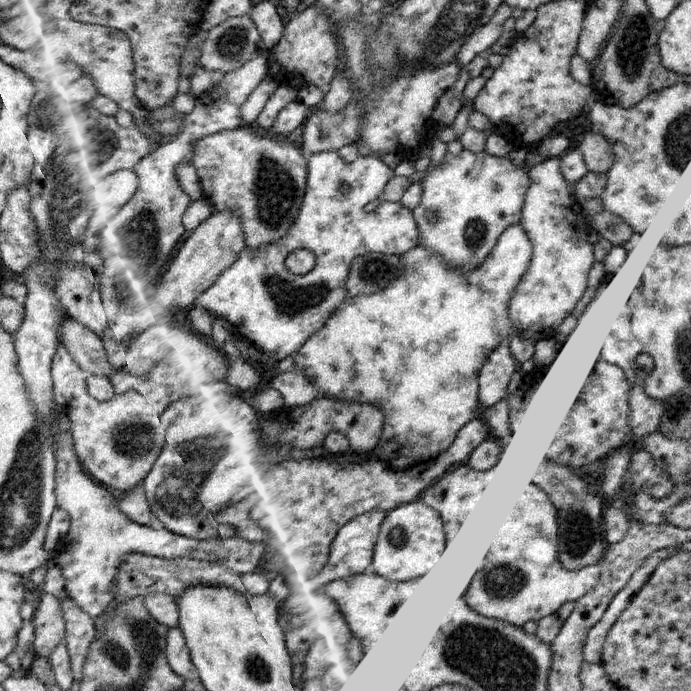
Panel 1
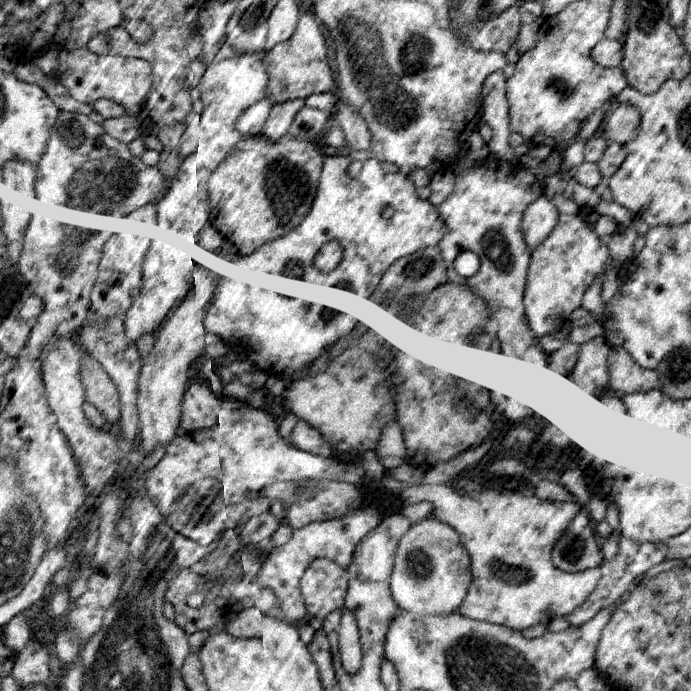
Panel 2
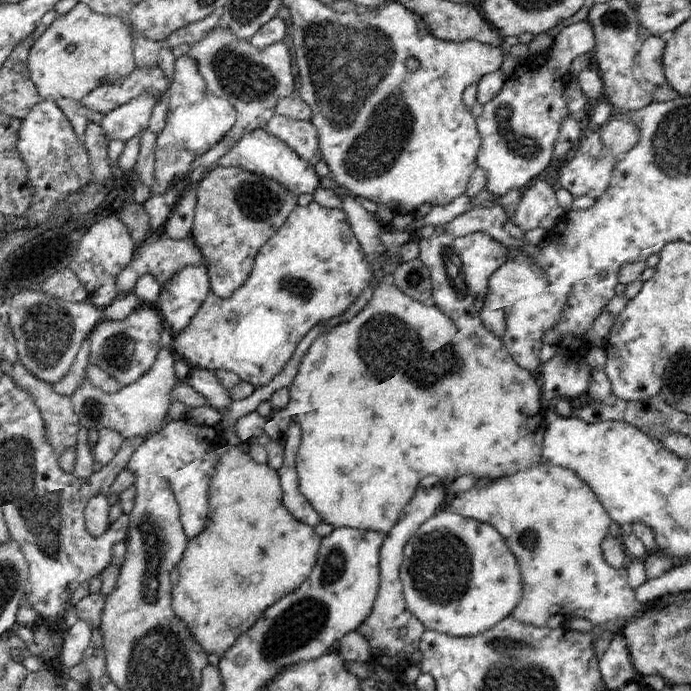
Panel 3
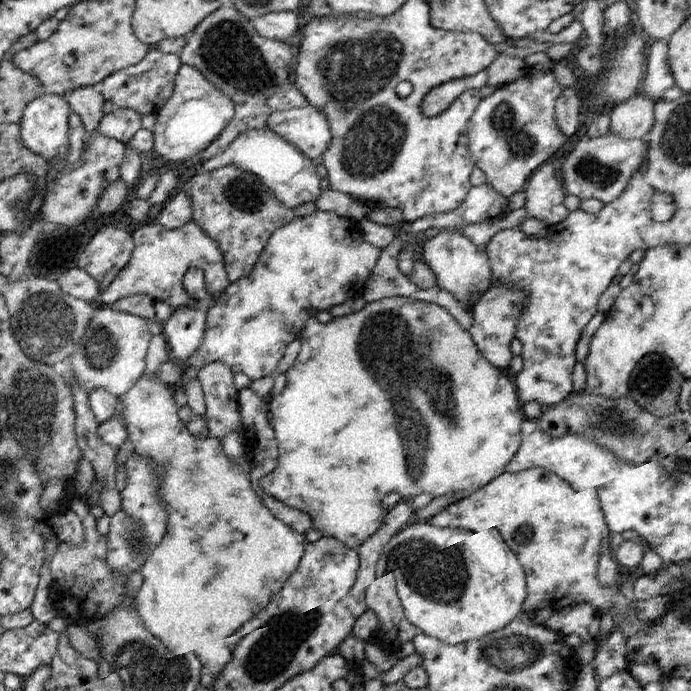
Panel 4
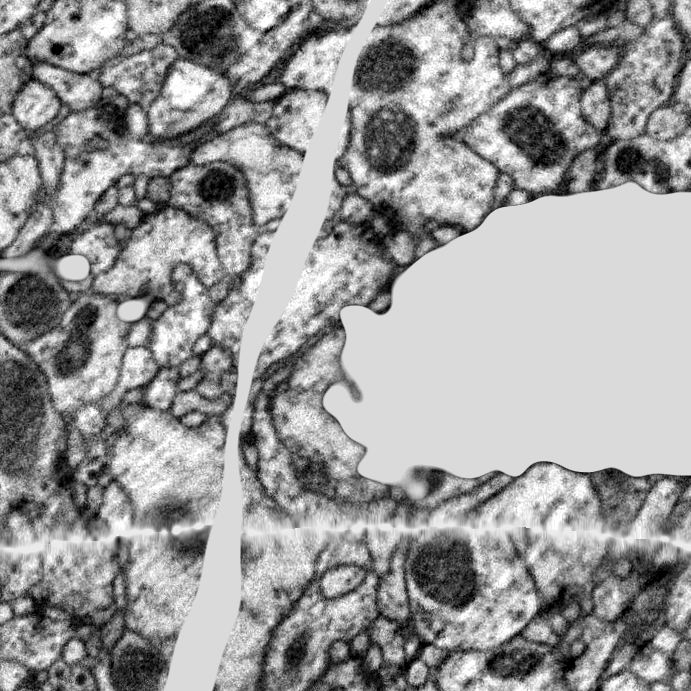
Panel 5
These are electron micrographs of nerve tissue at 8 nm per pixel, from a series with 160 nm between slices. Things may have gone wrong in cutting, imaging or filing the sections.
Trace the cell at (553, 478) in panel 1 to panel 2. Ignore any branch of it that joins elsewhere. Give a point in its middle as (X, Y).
(576, 551)

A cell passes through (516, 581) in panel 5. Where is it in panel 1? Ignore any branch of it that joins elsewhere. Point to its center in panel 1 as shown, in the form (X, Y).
(411, 547)

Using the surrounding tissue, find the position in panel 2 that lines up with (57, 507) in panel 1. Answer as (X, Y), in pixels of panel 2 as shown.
(58, 524)

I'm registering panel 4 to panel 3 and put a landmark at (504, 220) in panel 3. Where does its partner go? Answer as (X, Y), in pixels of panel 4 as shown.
(507, 220)

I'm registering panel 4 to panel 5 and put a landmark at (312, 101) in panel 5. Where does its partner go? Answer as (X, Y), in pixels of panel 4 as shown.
(319, 108)

